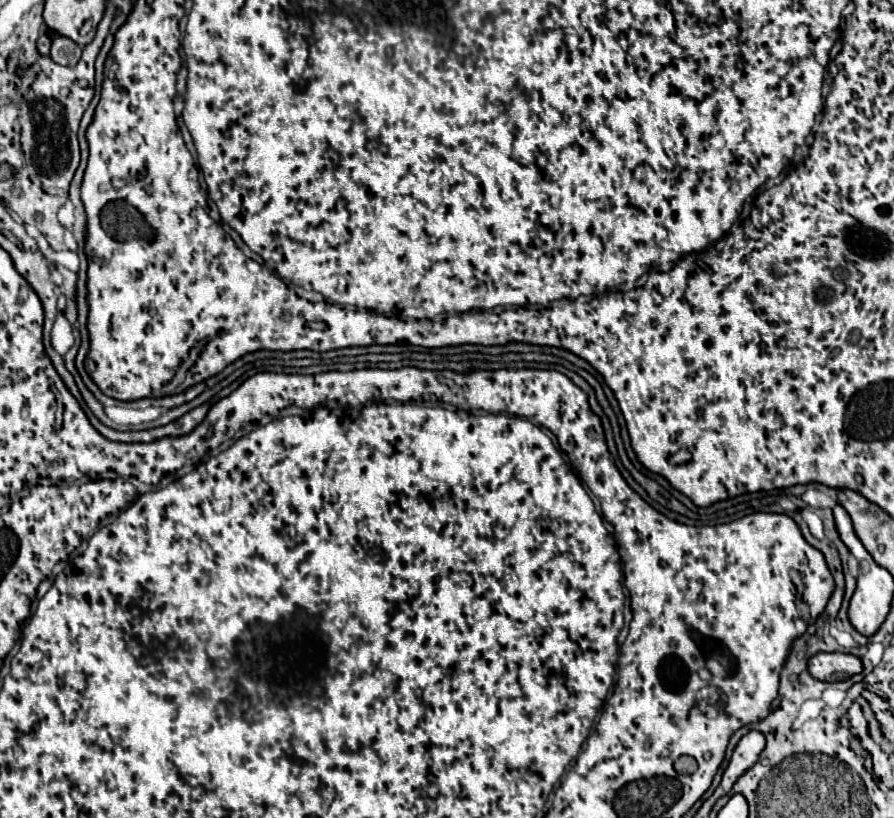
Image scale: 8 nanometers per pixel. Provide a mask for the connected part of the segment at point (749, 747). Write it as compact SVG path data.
M751 730L749 734L745 734L739 740L739 744L729 760L729 766L723 772L723 780L719 784L723 794L727 794L733 788L735 780L739 776L743 776L743 772L747 772L747 768L751 768L755 764L755 760L759 758L759 752L763 752L763 748L765 748L765 736L761 732Z

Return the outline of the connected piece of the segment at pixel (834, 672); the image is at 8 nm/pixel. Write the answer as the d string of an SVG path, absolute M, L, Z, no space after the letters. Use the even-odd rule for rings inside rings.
M819 652L809 658L809 674L823 682L839 682L863 672L861 660L851 654Z

